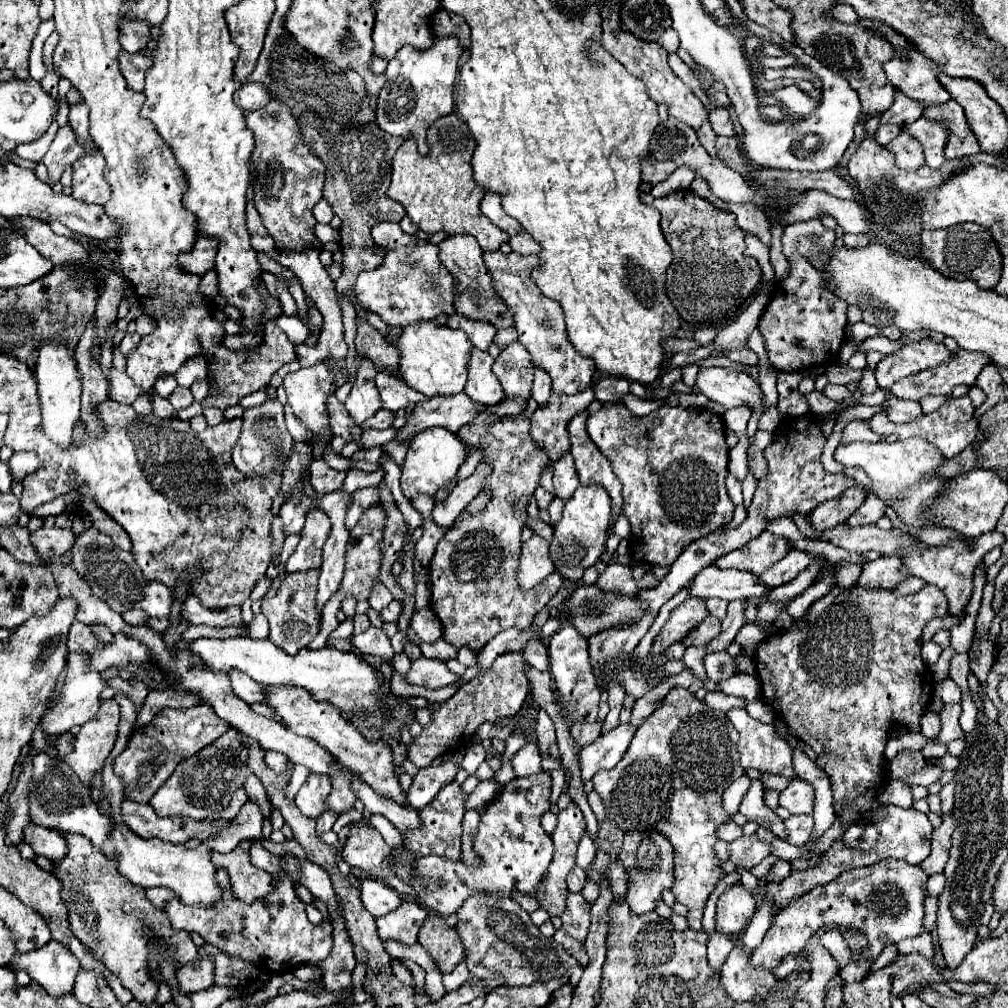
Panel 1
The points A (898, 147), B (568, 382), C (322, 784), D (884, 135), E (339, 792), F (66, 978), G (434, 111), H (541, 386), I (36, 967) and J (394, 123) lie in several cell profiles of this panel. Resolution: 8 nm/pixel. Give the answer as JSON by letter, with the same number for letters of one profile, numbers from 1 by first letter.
{"A":1,"B":2,"C":3,"D":4,"E":5,"F":6,"G":7,"H":8,"I":6,"J":7}

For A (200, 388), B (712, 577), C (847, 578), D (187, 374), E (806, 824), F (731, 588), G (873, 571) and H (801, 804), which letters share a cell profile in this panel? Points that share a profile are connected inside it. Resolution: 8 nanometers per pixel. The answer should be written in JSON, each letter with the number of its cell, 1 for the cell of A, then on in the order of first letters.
{"A":1,"B":2,"C":3,"D":4,"E":5,"F":2,"G":6,"H":7}

